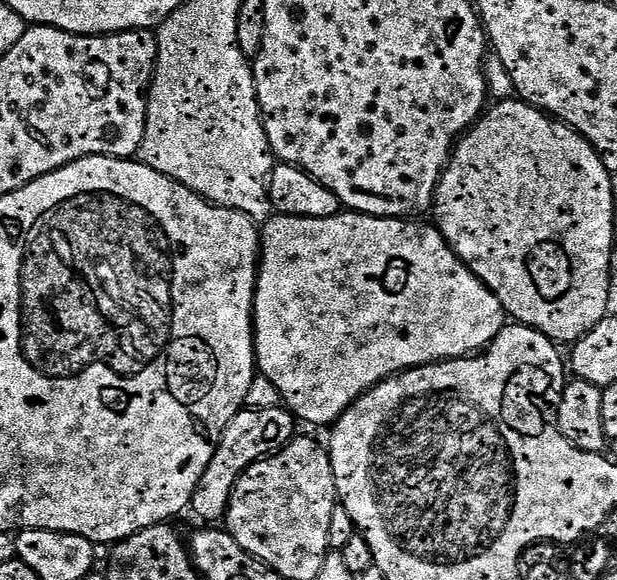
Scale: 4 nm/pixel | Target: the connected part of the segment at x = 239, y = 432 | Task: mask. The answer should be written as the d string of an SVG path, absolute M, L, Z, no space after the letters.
M281 406L258 410L243 409L236 417L232 417L222 435L222 440L218 442L218 448L208 469L204 469L204 477L198 482L198 487L194 491L192 511L206 522L203 524L218 525L221 524L218 522L222 518L224 520L227 518L230 495L242 474L253 463L259 463L261 459L281 451L291 439L295 438L294 425L296 426L296 423L290 411Z

